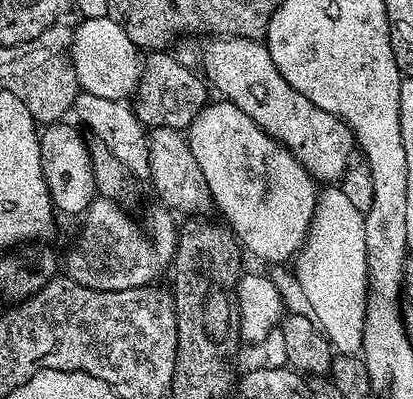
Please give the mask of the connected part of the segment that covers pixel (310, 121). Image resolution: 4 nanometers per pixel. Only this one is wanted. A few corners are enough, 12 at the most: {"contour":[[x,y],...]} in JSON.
{"contour":[[183,41],[181,62],[337,183],[354,134],[300,96],[265,41]]}

